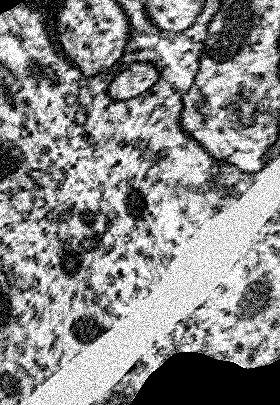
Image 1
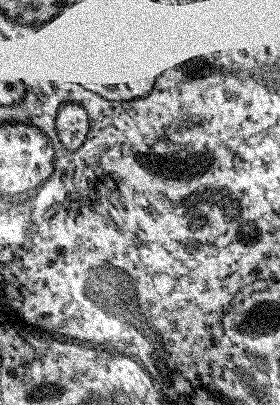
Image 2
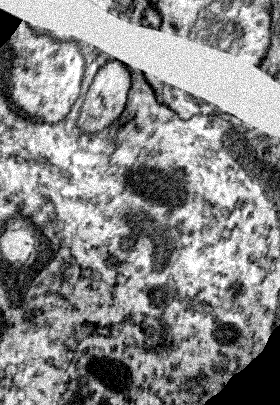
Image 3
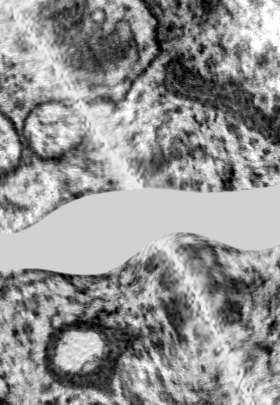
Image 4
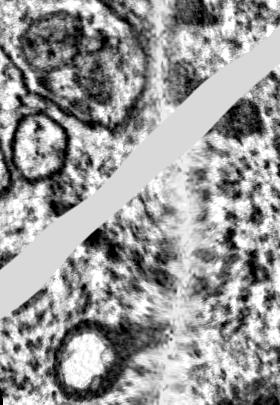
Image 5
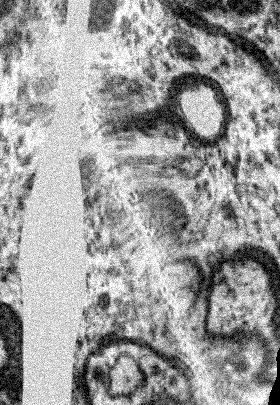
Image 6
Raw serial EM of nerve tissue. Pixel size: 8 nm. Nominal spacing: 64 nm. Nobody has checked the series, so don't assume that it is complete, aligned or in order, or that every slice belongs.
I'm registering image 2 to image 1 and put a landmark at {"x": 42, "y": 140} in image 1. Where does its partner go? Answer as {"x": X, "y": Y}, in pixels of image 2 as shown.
{"x": 94, "y": 241}

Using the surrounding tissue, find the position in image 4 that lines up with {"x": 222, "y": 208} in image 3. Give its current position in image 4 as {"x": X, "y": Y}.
{"x": 209, "y": 150}

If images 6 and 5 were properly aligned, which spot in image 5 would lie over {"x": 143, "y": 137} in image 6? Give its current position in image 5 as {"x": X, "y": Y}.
{"x": 145, "y": 318}

